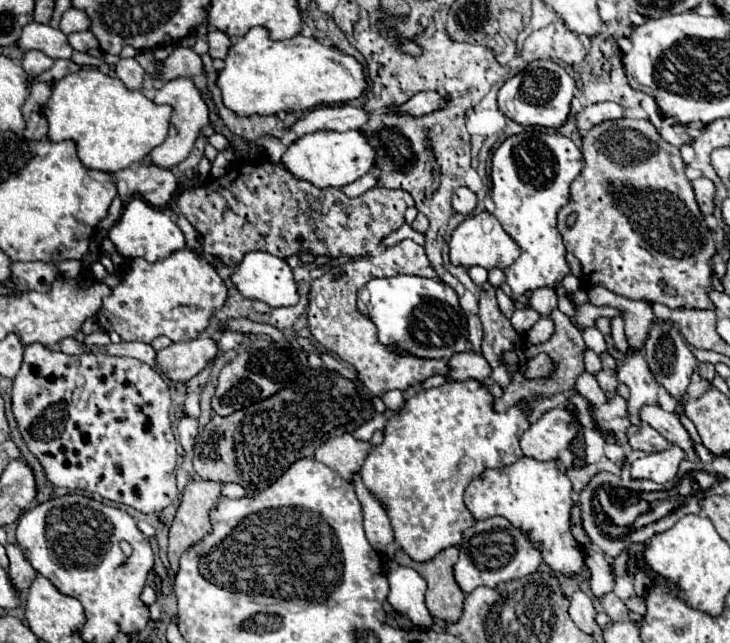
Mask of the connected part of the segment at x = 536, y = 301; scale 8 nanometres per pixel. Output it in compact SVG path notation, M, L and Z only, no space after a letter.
M539 288L529 296L529 308L536 310L541 316L547 316L547 301L553 306L557 304L557 294L553 288Z

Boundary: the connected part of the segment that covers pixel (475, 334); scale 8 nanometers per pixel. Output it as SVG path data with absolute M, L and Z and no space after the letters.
M469 316L469 350L475 350L477 354L481 354L481 342L483 342L483 328L477 316Z

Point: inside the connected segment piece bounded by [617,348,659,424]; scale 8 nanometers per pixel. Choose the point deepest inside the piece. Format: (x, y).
(633, 371)

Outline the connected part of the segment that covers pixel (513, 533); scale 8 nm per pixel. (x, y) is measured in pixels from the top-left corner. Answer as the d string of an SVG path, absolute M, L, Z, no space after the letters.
M493 516L475 522L471 528L463 532L463 542L457 548L459 548L459 560L453 566L453 576L457 586L465 594L471 594L471 590L475 590L477 586L495 588L501 582L523 578L527 574L533 574L541 564L541 552L535 550L531 542L525 540L525 536L517 528L513 528L509 520L503 516Z

